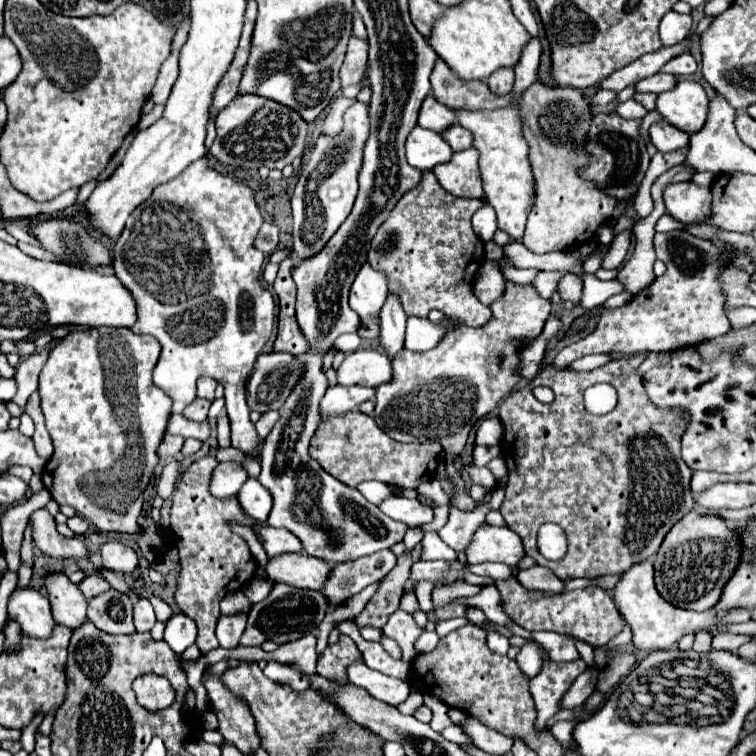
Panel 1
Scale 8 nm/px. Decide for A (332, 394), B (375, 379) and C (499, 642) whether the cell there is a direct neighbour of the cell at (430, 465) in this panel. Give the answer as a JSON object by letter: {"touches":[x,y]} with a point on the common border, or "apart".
{"A":{"touches":[338,415]},"B":"apart","C":"apart"}

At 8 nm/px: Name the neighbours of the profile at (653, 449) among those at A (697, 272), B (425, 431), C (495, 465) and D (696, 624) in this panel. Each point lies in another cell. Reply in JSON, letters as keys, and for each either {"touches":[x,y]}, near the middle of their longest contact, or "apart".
{"A":{"touches":[634,354]},"B":{"touches":[504,397]},"C":{"touches":[506,466]},"D":{"touches":[637,562]}}

